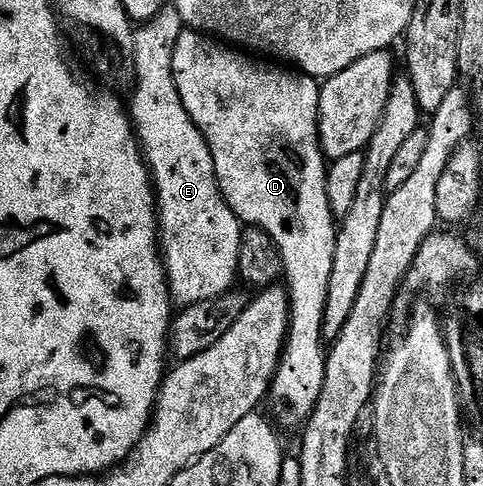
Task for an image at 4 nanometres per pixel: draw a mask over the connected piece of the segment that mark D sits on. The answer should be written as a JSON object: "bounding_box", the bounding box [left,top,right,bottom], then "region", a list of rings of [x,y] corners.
{"bounding_box":[173,28,337,431],"region":[[[184,28],[173,52],[173,76],[177,92],[181,92],[181,104],[185,104],[185,112],[189,112],[201,136],[205,136],[209,152],[213,152],[213,168],[217,172],[221,196],[225,196],[229,208],[240,223],[265,231],[281,252],[285,289],[291,300],[291,323],[287,329],[287,343],[283,346],[279,367],[271,382],[270,417],[280,427],[283,425],[287,430],[298,431],[313,416],[317,398],[321,396],[325,384],[328,347],[323,337],[323,321],[329,300],[329,280],[333,276],[333,252],[337,233],[337,219],[331,213],[327,195],[328,163],[319,143],[321,86],[316,79],[305,73],[292,72],[266,61],[254,62],[246,56],[251,57],[230,45],[220,44],[197,30]]]}

